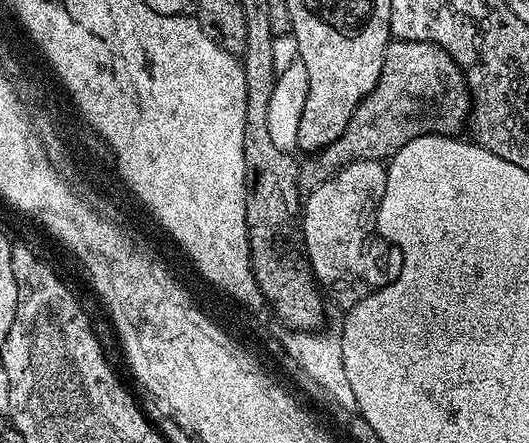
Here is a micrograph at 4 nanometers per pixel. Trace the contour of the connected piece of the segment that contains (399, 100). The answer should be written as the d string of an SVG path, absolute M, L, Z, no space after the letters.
M389 39L382 74L368 97L346 122L346 130L330 146L299 161L300 187L313 192L351 160L387 161L406 142L423 136L459 137L472 110L472 94L460 67L446 50L430 42Z

